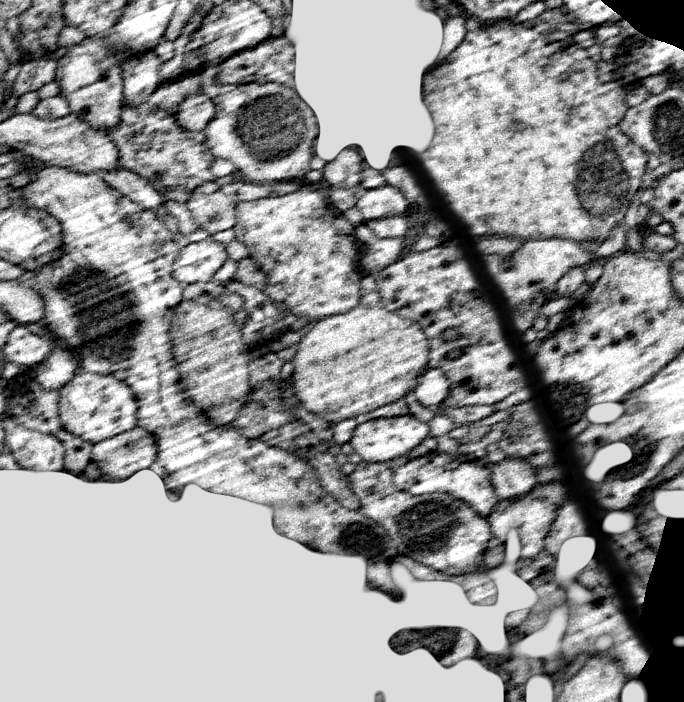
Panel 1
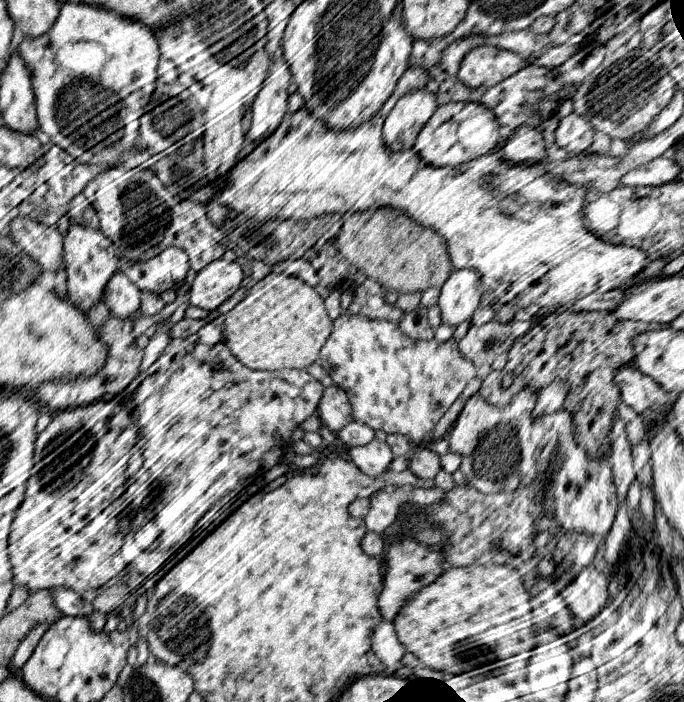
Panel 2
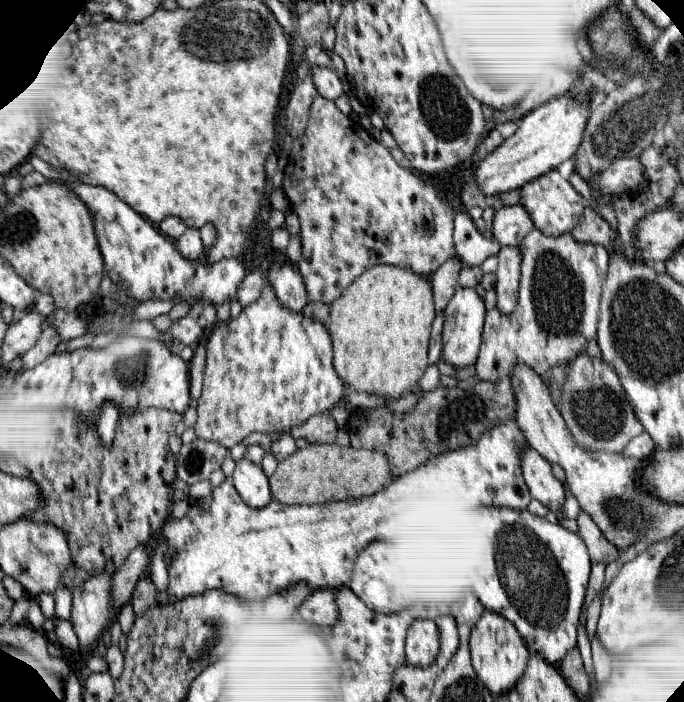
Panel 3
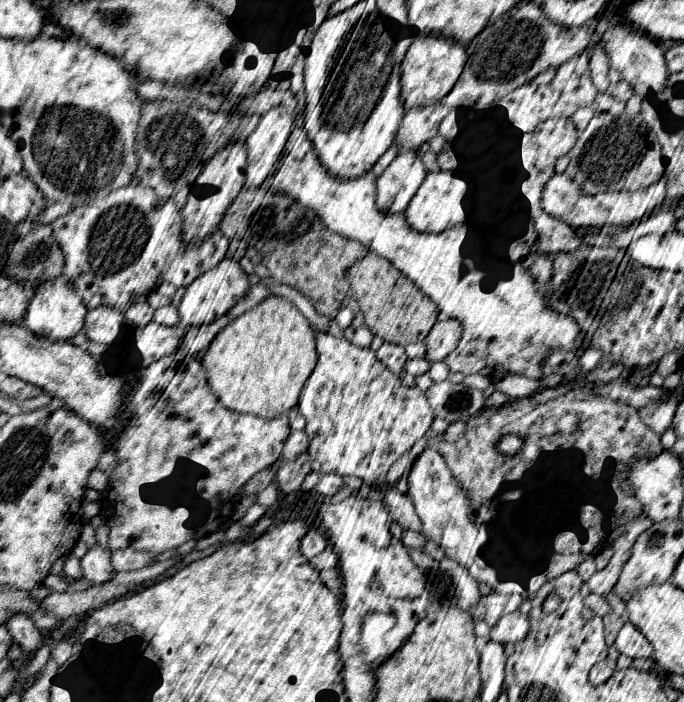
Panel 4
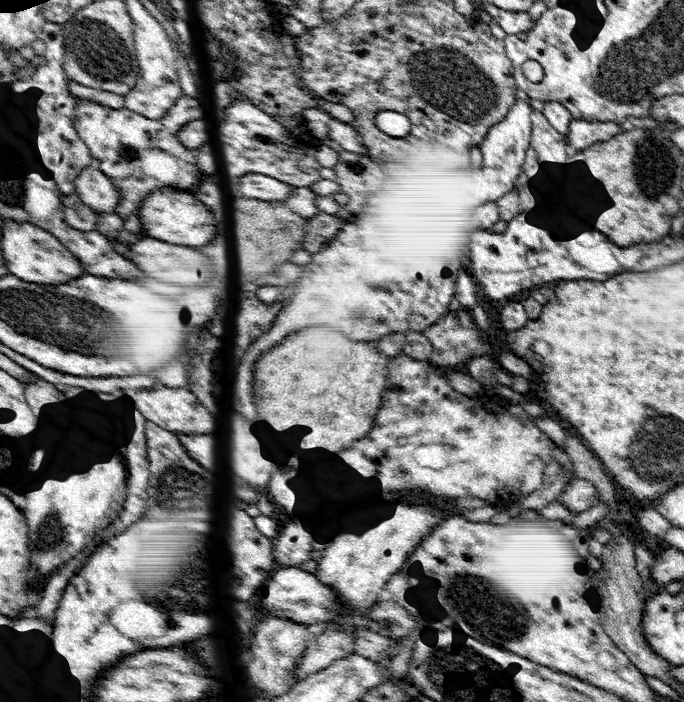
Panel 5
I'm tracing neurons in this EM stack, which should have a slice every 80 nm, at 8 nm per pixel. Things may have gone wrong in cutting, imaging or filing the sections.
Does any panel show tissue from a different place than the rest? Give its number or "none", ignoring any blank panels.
none

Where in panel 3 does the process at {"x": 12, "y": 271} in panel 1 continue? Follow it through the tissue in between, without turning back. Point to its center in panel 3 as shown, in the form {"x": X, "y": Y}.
{"x": 205, "y": 689}

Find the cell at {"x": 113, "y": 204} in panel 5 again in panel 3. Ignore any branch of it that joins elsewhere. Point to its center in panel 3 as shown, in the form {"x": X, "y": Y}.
{"x": 421, "y": 644}

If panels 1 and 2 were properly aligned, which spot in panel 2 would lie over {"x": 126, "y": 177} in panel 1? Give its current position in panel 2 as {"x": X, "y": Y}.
{"x": 584, "y": 306}

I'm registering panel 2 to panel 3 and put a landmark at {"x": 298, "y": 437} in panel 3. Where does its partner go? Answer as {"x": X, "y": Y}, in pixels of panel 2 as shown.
{"x": 391, "y": 307}

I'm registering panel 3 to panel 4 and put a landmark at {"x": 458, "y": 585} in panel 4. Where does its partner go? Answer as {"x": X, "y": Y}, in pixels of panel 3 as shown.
{"x": 95, "y": 322}

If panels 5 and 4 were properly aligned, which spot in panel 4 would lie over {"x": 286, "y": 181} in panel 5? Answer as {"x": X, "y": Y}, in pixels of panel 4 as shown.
{"x": 451, "y": 348}

